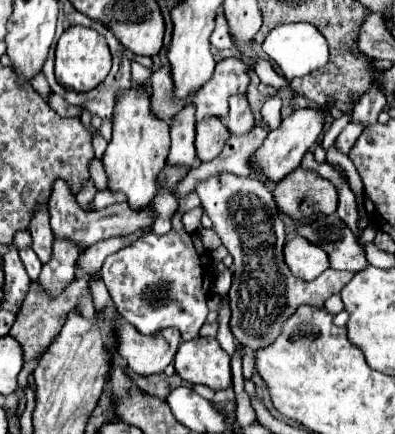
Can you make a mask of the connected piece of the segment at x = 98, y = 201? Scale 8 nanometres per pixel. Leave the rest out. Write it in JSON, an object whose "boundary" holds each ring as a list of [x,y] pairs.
{"boundary":[[[108,188],[100,191],[92,200],[93,210],[97,211],[99,209],[105,208],[108,205],[113,205],[116,203],[125,202],[127,200],[126,196],[122,192],[113,192]]]}

